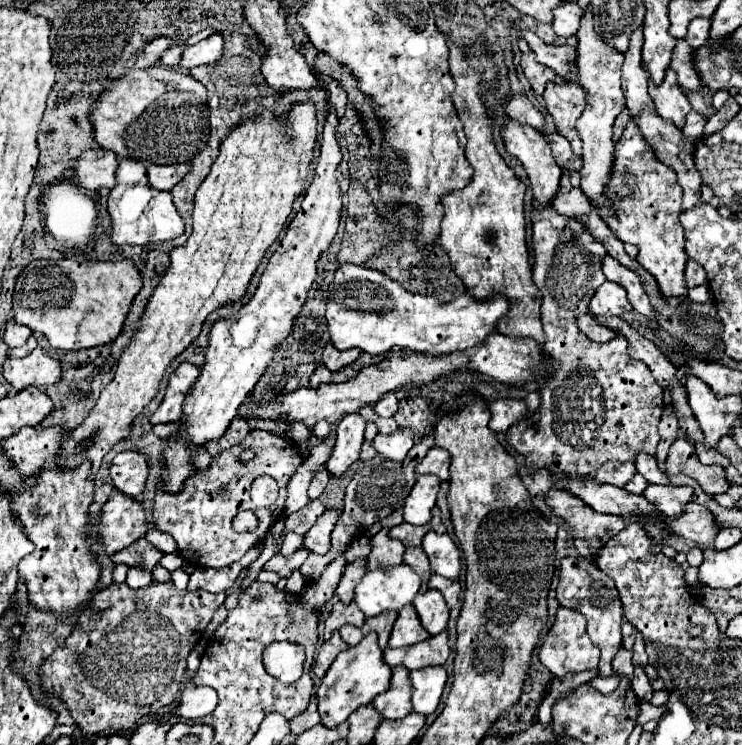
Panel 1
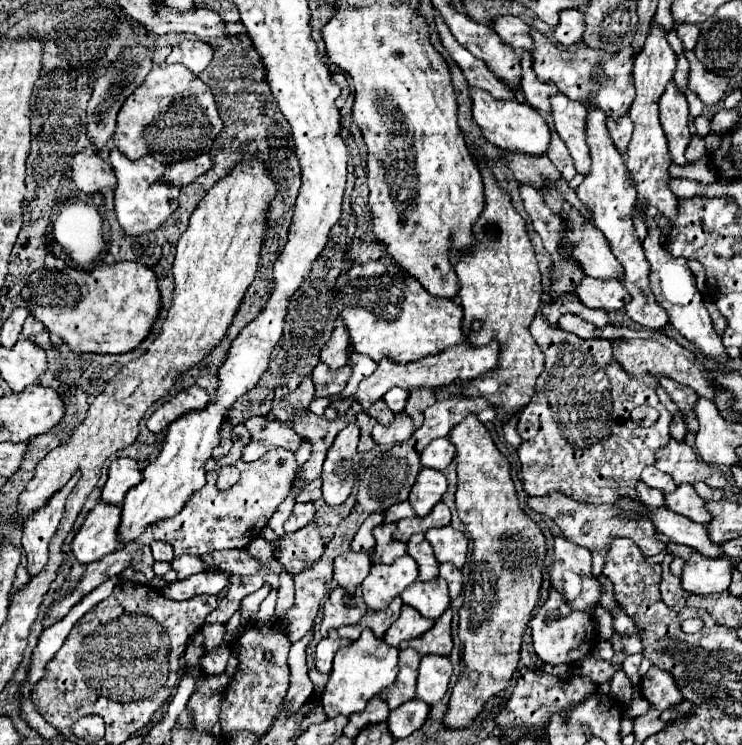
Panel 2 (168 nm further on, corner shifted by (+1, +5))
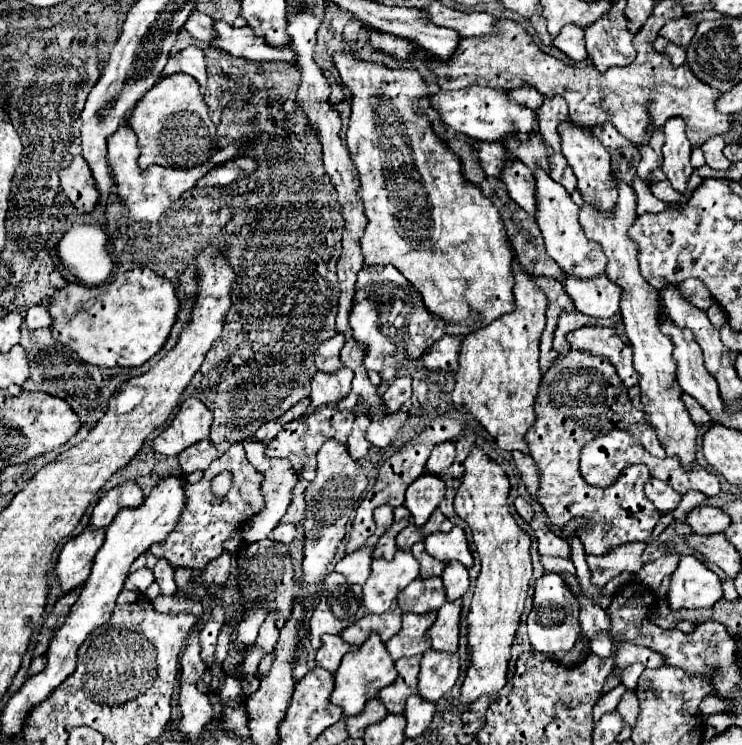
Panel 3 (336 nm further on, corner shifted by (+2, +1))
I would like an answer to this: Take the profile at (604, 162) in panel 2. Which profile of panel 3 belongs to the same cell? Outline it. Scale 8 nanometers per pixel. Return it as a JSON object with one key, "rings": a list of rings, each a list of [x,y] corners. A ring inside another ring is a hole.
{"rings":[[[616,180],[618,184],[618,206],[616,214],[602,214],[596,212],[596,208],[582,204],[580,208],[580,224],[586,232],[586,236],[602,246],[602,250],[608,256],[606,274],[622,288],[622,300],[620,300],[620,314],[624,320],[624,328],[628,334],[628,340],[634,348],[634,368],[640,374],[640,392],[642,392],[642,412],[646,416],[646,422],[656,430],[656,436],[666,450],[668,456],[678,458],[680,466],[684,470],[690,470],[696,464],[696,440],[698,440],[698,428],[692,422],[682,398],[682,388],[676,382],[676,360],[672,358],[674,344],[668,336],[660,332],[660,298],[658,290],[648,286],[644,276],[638,270],[638,258],[636,258],[636,246],[632,246],[632,240],[628,238],[628,230],[636,220],[636,192],[630,184]]]}

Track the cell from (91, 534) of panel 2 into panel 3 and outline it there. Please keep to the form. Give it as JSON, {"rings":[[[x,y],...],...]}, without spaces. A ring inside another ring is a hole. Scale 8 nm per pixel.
{"rings":[[[84,530],[80,536],[68,540],[58,556],[54,566],[54,574],[60,580],[62,594],[68,594],[80,588],[86,578],[88,570],[92,568],[92,558],[104,544],[106,530]]]}

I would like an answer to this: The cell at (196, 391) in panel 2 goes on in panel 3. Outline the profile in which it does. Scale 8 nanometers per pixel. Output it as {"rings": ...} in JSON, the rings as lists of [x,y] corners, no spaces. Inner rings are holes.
{"rings":[[[196,398],[182,402],[170,426],[154,438],[154,452],[162,456],[178,456],[188,446],[208,438],[212,426],[212,412]]]}

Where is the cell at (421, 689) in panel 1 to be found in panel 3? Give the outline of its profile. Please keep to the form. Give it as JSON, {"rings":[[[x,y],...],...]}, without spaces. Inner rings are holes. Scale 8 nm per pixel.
{"rings":[[[428,650],[422,656],[418,694],[428,702],[438,702],[456,684],[458,674],[460,674],[458,654]]]}

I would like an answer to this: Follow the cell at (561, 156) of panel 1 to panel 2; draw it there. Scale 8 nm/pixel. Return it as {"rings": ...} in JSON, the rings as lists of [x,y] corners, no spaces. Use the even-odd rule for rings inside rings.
{"rings":[[[555,132],[551,134],[551,144],[549,144],[549,154],[547,154],[547,156],[549,156],[551,162],[561,170],[561,176],[563,176],[565,180],[571,180],[571,178],[577,174],[575,164],[573,164],[573,158],[571,158],[565,142],[561,142],[559,134],[555,134]]]}

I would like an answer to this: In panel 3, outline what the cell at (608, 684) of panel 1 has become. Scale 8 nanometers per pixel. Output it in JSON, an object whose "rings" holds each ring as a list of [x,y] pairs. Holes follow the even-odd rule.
{"rings":[[[626,692],[618,704],[618,712],[622,714],[622,718],[634,728],[636,718],[638,718],[638,698],[634,692]]]}

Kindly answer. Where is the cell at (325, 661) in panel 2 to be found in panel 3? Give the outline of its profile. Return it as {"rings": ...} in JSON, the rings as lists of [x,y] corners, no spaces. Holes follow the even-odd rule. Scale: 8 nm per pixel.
{"rings":[[[324,636],[322,638],[322,646],[316,652],[316,662],[320,666],[324,666],[328,672],[336,672],[340,666],[340,660],[344,654],[352,652],[354,646],[344,642],[342,636]]]}

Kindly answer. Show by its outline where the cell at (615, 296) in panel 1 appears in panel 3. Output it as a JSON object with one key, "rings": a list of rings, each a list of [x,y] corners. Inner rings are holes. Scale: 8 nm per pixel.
{"rings":[[[606,274],[596,278],[568,276],[564,288],[574,300],[576,310],[594,318],[612,318],[620,310],[620,286],[616,286]]]}

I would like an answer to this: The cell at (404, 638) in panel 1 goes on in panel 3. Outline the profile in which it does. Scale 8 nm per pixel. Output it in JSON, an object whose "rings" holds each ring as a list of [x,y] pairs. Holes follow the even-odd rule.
{"rings":[[[436,610],[426,614],[402,614],[402,630],[386,642],[386,648],[394,660],[402,656],[424,654],[430,648],[428,628],[436,620]]]}

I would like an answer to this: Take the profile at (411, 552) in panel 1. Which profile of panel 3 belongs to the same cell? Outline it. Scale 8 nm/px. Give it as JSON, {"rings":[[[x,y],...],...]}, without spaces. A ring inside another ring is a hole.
{"rings":[[[416,542],[412,546],[412,554],[414,558],[420,562],[420,578],[430,578],[430,576],[440,576],[442,570],[444,570],[444,562],[430,556],[426,550],[424,550],[424,544],[422,542]]]}

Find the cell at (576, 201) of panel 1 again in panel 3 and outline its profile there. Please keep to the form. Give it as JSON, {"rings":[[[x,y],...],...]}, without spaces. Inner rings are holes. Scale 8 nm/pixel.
{"rings":[[[476,142],[474,148],[478,152],[480,168],[488,176],[500,176],[500,170],[504,168],[506,162],[508,148],[502,142]]]}

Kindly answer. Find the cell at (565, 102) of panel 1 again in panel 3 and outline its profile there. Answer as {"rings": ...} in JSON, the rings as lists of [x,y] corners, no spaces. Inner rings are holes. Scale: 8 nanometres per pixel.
{"rings":[[[564,122],[564,126],[560,126],[560,138],[562,138],[562,154],[578,178],[578,192],[582,194],[584,202],[604,214],[612,212],[618,202],[618,190],[610,168],[610,154],[604,150],[604,146],[600,146],[600,142],[596,142],[596,138],[592,138],[590,128],[584,130],[582,126],[576,126],[572,122]]]}

